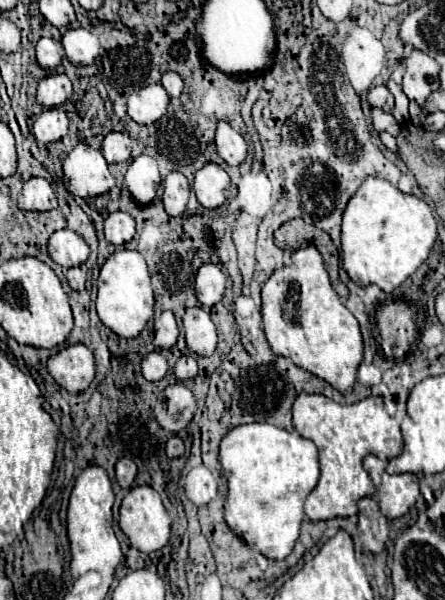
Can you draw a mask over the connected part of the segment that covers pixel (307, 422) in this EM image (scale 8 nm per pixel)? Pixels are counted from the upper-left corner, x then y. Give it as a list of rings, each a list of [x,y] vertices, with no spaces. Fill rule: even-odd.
[[[301,393],[293,403],[293,425],[303,437],[311,439],[319,449],[321,477],[319,477],[319,483],[315,485],[315,489],[305,499],[305,515],[311,521],[357,515],[357,501],[363,499],[363,497],[371,497],[375,493],[375,485],[363,469],[363,457],[365,455],[375,455],[379,459],[393,459],[403,449],[403,437],[401,437],[399,421],[385,411],[383,397],[367,397],[367,399],[363,399],[359,403],[353,403],[353,405],[339,405],[339,403],[335,403],[333,399],[329,399],[325,395]]]

